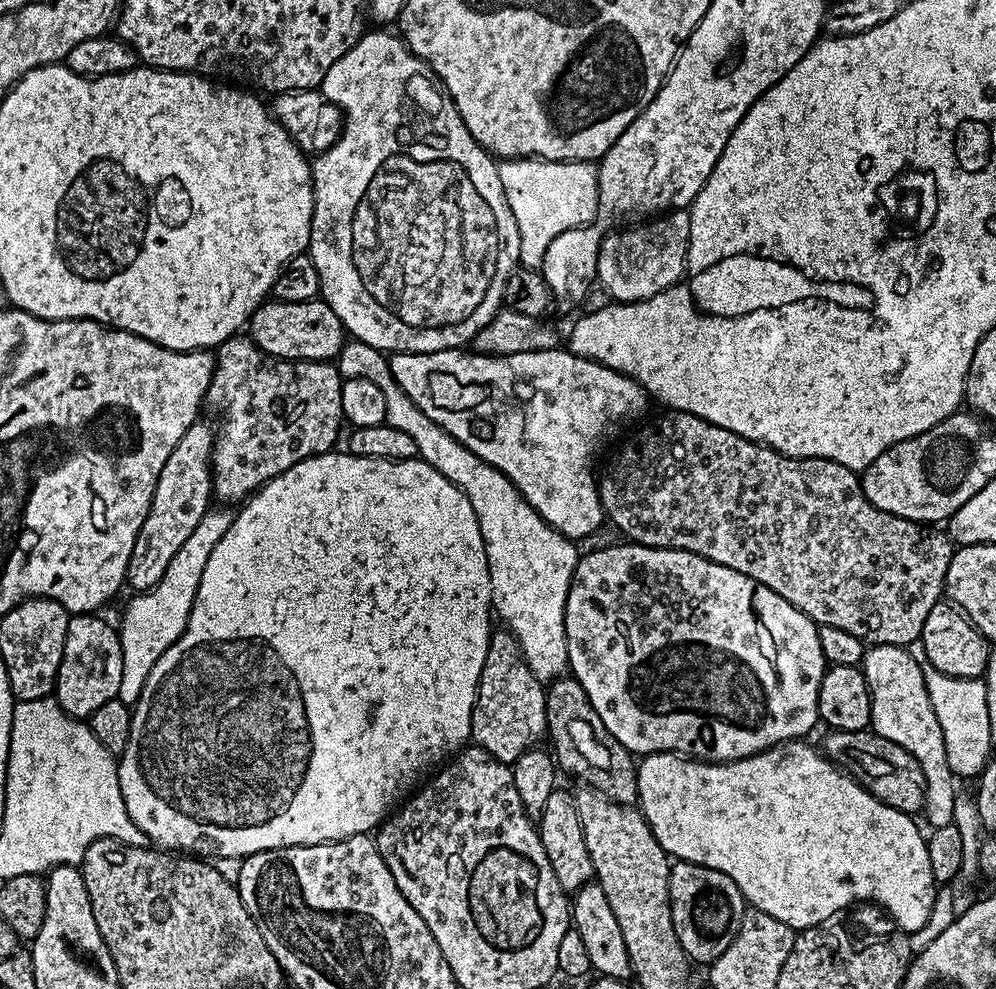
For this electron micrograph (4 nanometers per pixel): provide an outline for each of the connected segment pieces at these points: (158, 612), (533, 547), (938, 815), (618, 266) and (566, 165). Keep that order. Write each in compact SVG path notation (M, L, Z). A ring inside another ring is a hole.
M228 506L209 507L207 514L194 526L190 538L182 542L182 547L174 558L170 558L170 566L166 566L166 574L158 578L158 582L148 592L133 595L128 609L124 612L124 621L118 624L120 645L124 655L124 673L118 699L123 704L135 705L142 694L142 686L146 686L146 678L150 670L154 670L154 662L178 642L178 638L186 630L188 619L194 606L194 598L198 594L198 586L202 582L202 570L206 570L206 562L214 546L222 542L222 534L230 530L234 512Z
M355 338L349 339L340 347L340 355L336 357L334 363L344 380L362 378L372 380L378 390L384 392L386 398L385 421L394 430L403 430L405 434L410 434L414 438L419 459L425 460L434 470L438 470L452 484L457 484L466 494L470 506L474 506L474 514L478 518L478 526L482 530L482 538L486 546L488 555L488 569L492 579L492 606L497 617L505 620L507 631L514 634L516 645L524 655L526 666L540 679L541 682L551 682L567 673L568 666L568 643L566 642L566 630L564 629L564 615L566 614L566 598L570 590L572 575L576 569L578 559L577 545L560 532L555 532L549 524L542 519L539 514L520 496L520 491L503 476L497 468L482 462L466 446L462 446L446 430L442 430L394 382L392 372L388 369L389 357L380 349L370 346L366 342Z
M880 642L865 651L862 671L872 699L871 731L877 732L882 738L890 738L890 742L898 742L902 750L910 750L910 754L914 754L926 774L927 792L923 819L928 819L932 828L953 823L957 819L958 780L950 770L950 762L946 762L946 742L942 738L942 726L938 726L934 706L930 706L930 694L926 690L926 682L922 678L918 662L914 662L907 647L896 642Z
M669 210L647 222L624 226L621 232L609 231L600 241L596 280L613 301L633 304L654 298L670 286L679 284L688 266L691 215L684 210Z
M504 160L499 165L506 202L518 222L520 264L539 269L544 263L546 246L571 228L593 223L598 212L597 169L588 162L566 160Z

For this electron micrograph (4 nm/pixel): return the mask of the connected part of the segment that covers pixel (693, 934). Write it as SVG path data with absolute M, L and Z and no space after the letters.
M676 862L671 865L671 870L668 885L674 934L689 961L696 963L697 960L703 966L711 965L738 934L746 907L744 896L731 878L713 868Z

